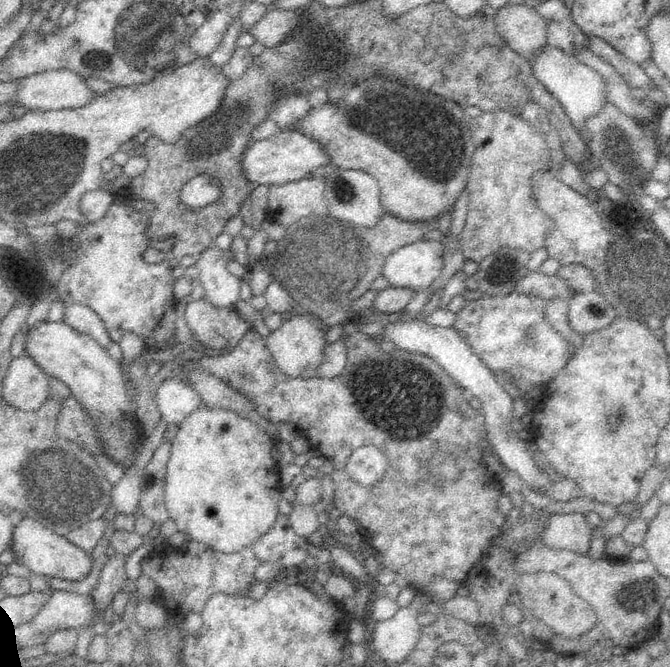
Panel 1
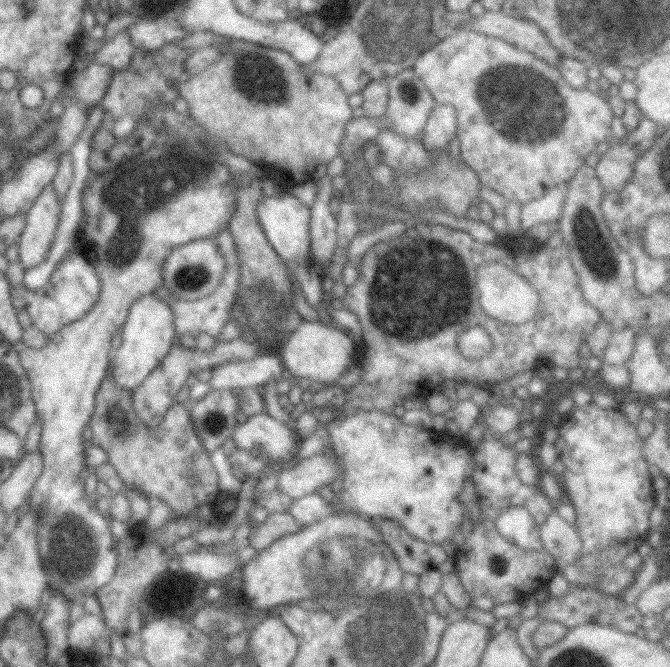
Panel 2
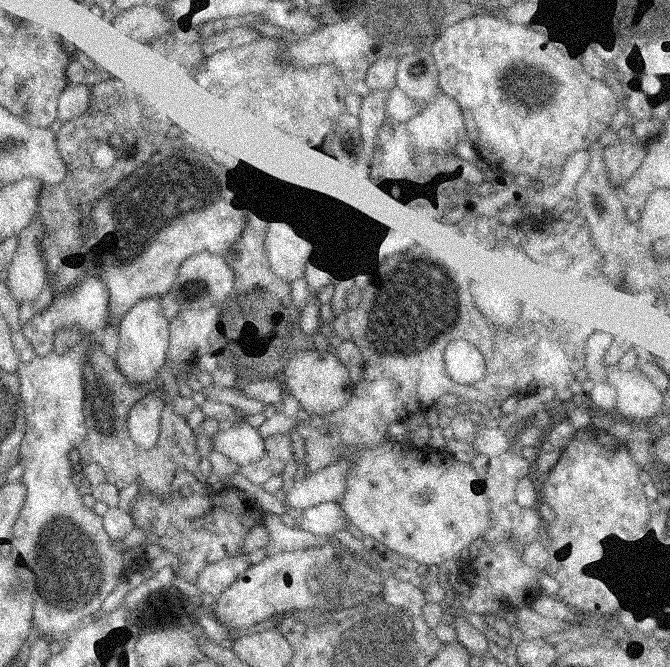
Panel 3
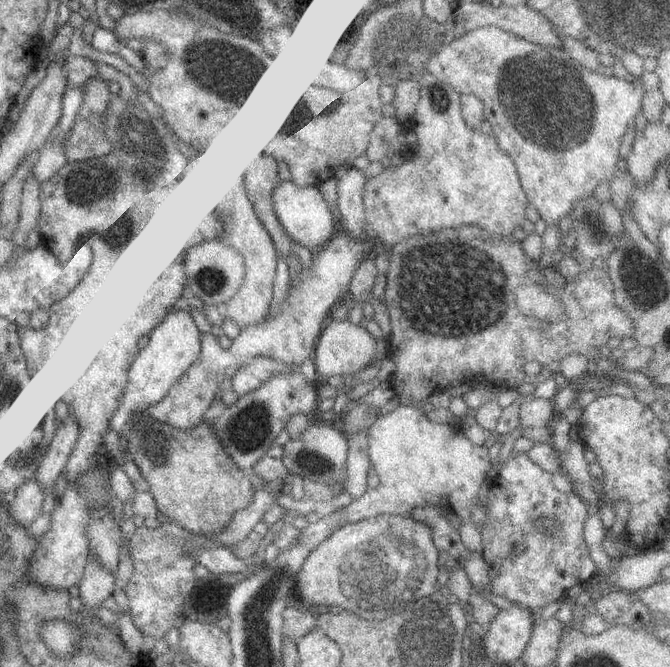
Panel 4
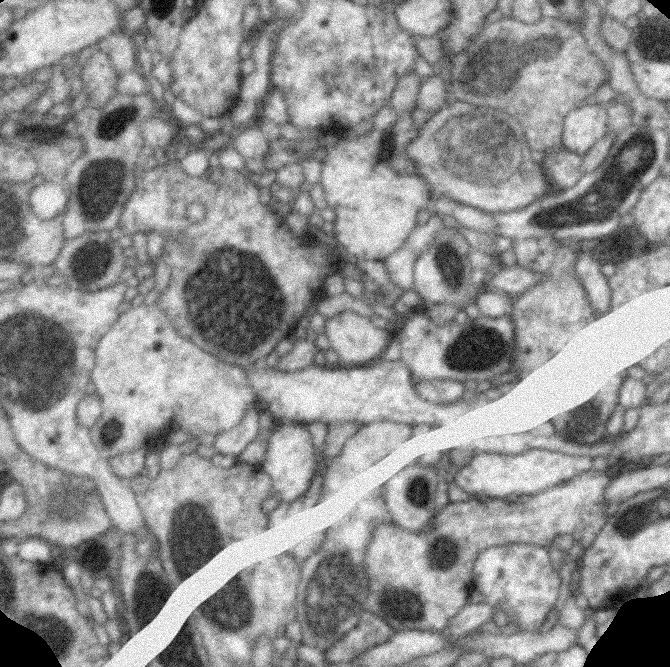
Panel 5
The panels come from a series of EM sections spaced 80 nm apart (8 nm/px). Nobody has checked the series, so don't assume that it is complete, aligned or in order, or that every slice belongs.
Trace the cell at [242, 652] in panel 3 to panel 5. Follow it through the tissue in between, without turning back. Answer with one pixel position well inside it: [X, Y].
[584, 127]

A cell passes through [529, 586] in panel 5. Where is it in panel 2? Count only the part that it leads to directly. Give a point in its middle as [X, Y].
[71, 292]

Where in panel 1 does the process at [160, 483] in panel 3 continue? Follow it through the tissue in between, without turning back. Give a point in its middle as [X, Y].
[472, 66]

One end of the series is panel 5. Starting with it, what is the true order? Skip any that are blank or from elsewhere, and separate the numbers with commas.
5, 4, 2, 3, 1

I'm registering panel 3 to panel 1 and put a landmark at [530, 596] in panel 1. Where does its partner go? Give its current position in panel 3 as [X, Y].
[663, 227]

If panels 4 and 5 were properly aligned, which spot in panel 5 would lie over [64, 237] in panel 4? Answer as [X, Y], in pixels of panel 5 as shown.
[453, 581]

